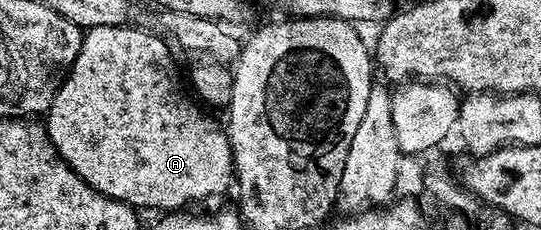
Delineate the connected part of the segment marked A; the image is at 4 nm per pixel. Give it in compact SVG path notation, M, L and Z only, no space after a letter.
M133 24L117 25L116 27L92 27L82 34L82 46L74 66L66 74L62 86L56 91L49 109L44 114L46 134L52 139L59 155L66 160L68 167L84 183L88 183L96 191L100 191L106 197L114 197L117 201L123 201L134 206L139 211L145 209L158 209L157 211L182 211L193 201L210 201L218 197L226 189L226 184L231 184L234 172L234 156L230 150L230 140L226 138L226 130L221 124L213 121L209 112L198 117L198 112L203 109L201 104L195 109L182 109L182 101L174 101L174 93L179 89L175 79L166 77L166 60L172 56L169 44L157 32L145 33L142 29L134 29Z

